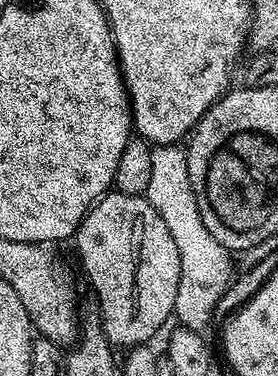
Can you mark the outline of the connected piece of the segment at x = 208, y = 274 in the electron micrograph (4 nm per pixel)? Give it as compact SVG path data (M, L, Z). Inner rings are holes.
M162 144L152 149L150 158L150 186L147 190L147 198L150 206L162 214L162 222L166 222L170 234L174 238L174 246L178 246L180 255L180 277L178 278L178 298L176 299L175 319L185 328L195 328L204 330L204 327L212 320L212 311L216 308L216 303L224 296L224 291L228 288L228 283L232 280L232 259L233 253L206 226L200 217L198 202L194 198L194 190L190 186L190 166L188 165L188 153L183 147L176 144Z

